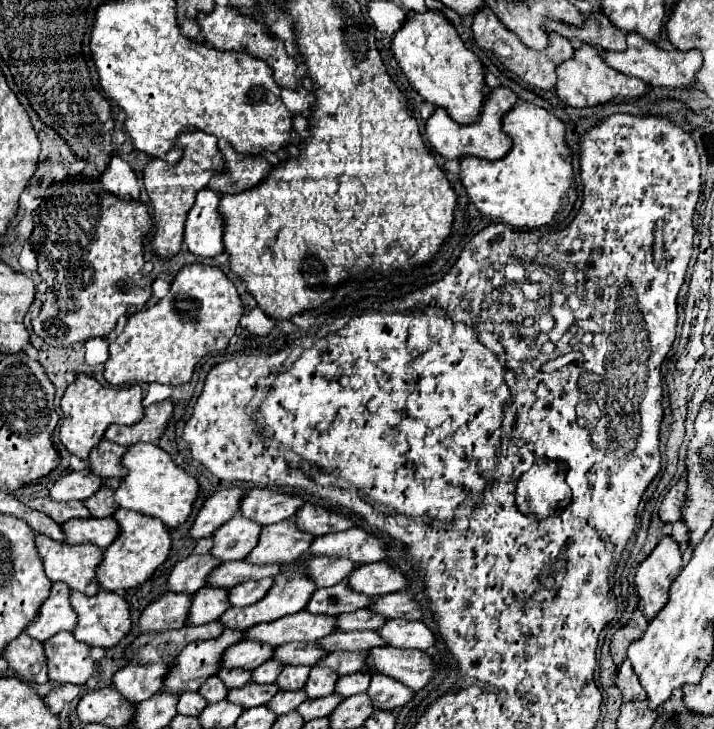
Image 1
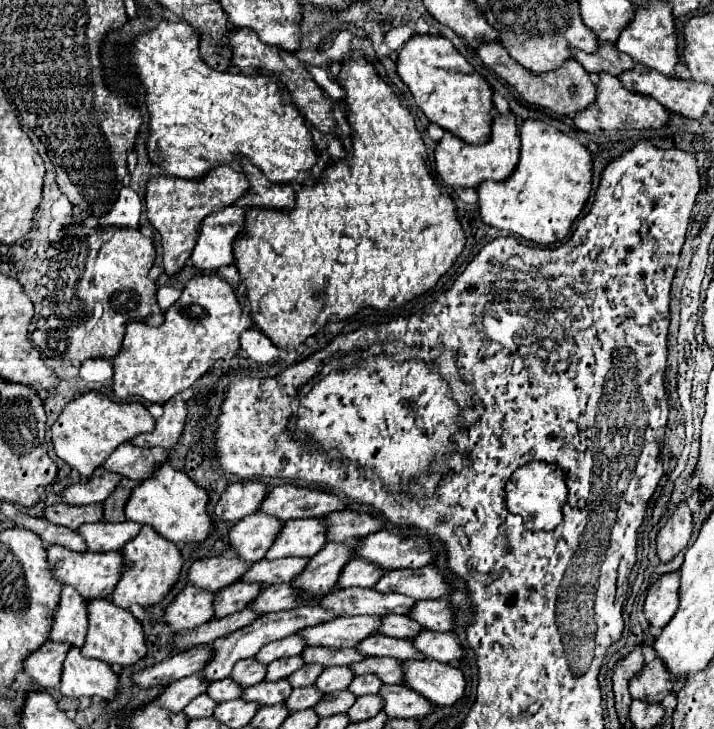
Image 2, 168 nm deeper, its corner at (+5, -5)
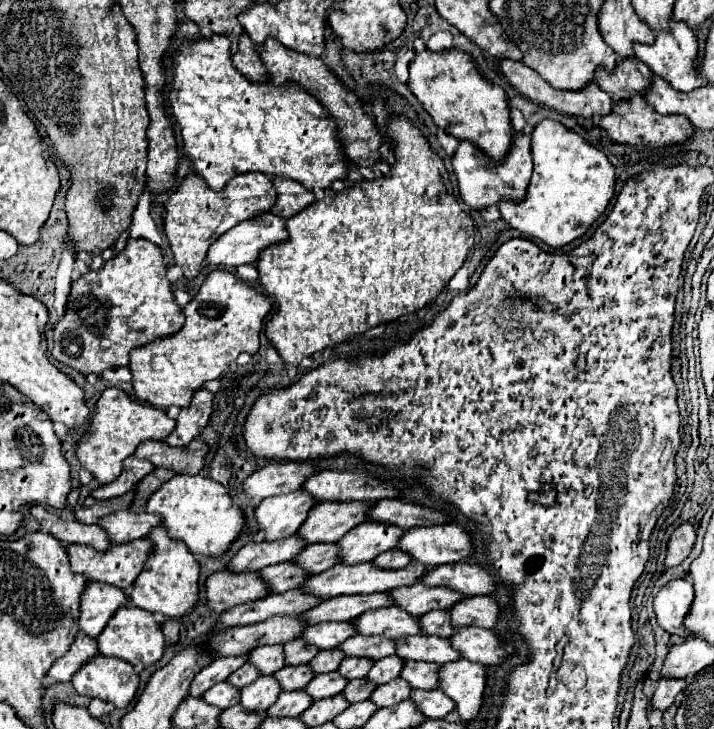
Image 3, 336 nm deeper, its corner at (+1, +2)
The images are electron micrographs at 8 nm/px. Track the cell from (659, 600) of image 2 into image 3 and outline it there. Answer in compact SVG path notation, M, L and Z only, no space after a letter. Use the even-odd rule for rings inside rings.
M688 578L672 580L666 584L654 598L654 612L658 624L668 632L680 638L690 638L692 632L684 626L684 618L690 612L694 600L694 584Z

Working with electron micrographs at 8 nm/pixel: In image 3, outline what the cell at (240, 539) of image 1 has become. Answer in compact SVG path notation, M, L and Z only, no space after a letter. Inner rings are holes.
M302 490L272 496L262 500L256 508L256 520L266 532L266 540L282 540L302 526L310 508L316 504L318 500L310 492Z

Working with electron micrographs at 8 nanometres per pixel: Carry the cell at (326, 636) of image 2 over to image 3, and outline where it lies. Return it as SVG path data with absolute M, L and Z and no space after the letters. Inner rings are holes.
M398 606L366 612L364 616L356 618L356 628L360 628L360 634L364 636L380 634L394 640L404 638L404 636L424 634L420 628L420 618L404 612Z

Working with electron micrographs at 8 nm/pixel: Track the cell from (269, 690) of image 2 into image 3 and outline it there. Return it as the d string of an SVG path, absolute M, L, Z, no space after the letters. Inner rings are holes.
M300 664L300 666L284 666L274 676L280 682L282 690L302 690L314 678L314 672L308 664Z

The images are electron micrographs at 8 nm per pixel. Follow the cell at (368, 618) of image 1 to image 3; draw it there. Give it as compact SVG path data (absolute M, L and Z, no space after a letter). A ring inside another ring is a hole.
M432 610L420 618L420 624L422 624L426 634L436 634L442 638L454 636L454 632L456 632L456 628L452 626L448 610Z

